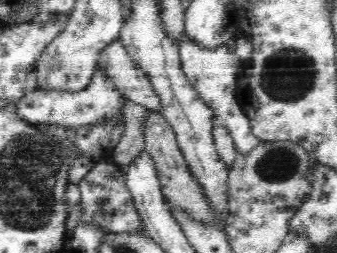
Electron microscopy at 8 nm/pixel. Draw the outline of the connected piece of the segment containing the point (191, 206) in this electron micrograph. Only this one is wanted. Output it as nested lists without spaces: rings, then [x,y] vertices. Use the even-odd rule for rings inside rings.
[[[146,108],[143,121],[143,136],[146,140],[145,152],[151,155],[157,167],[164,198],[175,206],[185,208],[193,218],[216,224],[215,220],[213,220],[213,215],[211,215],[211,207],[207,206],[207,199],[203,198],[203,191],[199,190],[199,185],[193,182],[191,173],[187,170],[175,131],[159,110],[155,111],[155,109]]]

